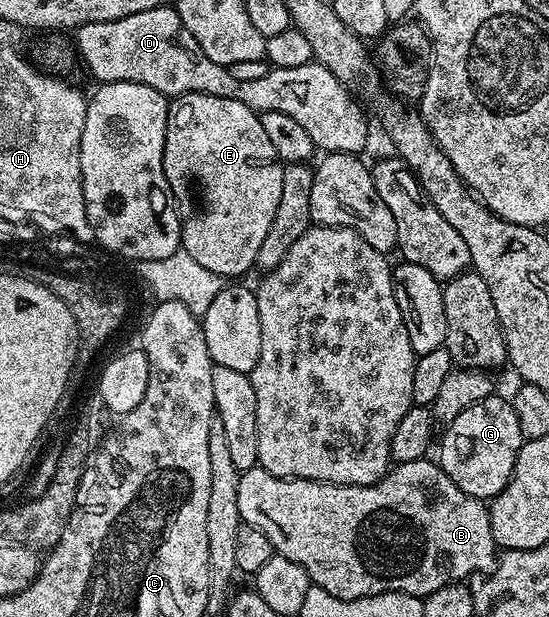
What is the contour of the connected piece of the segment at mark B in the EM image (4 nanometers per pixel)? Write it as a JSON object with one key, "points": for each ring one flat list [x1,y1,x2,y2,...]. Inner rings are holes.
{"points":[[425,457,413,463,396,463,384,478,370,485,283,479,257,465,240,473,238,513,243,522,266,533,275,554,302,565,309,580,334,597,361,599,391,591,427,597,448,583,495,571,498,558,488,507,462,493,439,462,430,460]]}

